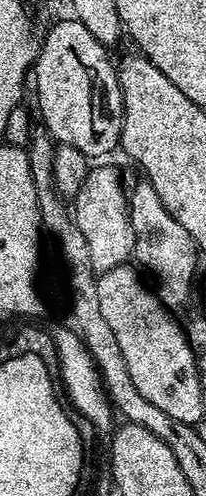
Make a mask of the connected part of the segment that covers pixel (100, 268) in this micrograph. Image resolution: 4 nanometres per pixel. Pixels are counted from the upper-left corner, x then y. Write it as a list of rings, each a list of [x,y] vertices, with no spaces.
[[[91,167],[87,171],[80,190],[72,197],[72,215],[76,226],[80,226],[80,234],[88,241],[88,254],[92,254],[95,273],[105,274],[121,268],[133,257],[128,188],[122,185],[122,176],[116,169]]]

